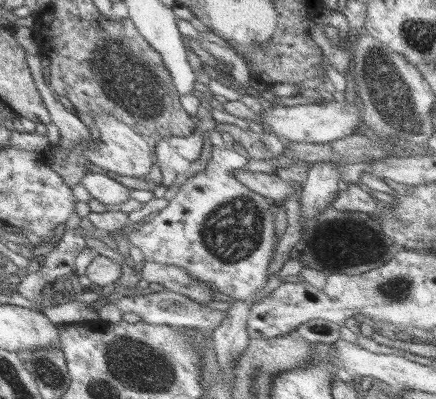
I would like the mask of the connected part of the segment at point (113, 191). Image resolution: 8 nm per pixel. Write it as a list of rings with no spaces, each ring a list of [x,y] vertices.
[[[105,172],[88,173],[81,178],[82,186],[90,193],[92,198],[106,204],[109,210],[115,210],[127,199],[129,200],[128,190],[123,184],[110,178]]]

